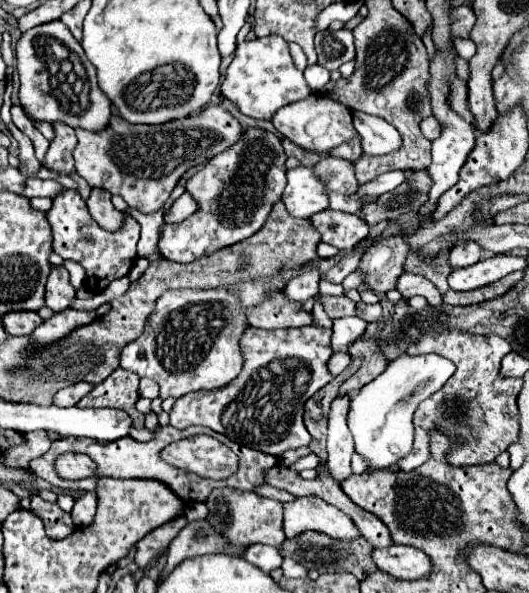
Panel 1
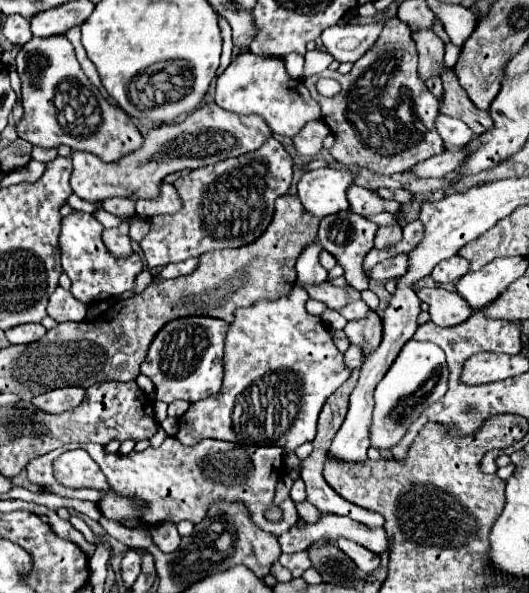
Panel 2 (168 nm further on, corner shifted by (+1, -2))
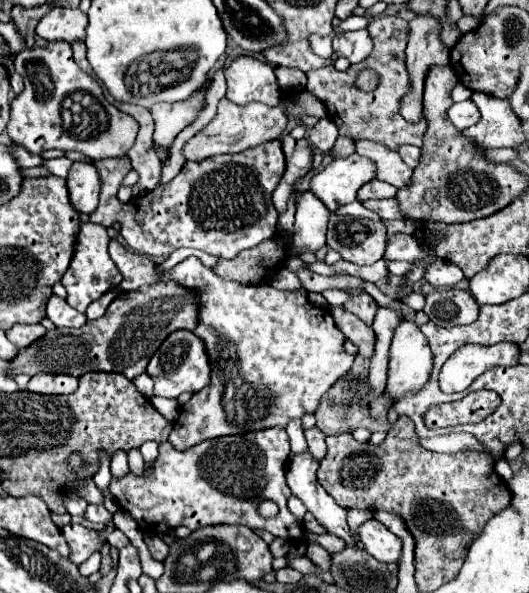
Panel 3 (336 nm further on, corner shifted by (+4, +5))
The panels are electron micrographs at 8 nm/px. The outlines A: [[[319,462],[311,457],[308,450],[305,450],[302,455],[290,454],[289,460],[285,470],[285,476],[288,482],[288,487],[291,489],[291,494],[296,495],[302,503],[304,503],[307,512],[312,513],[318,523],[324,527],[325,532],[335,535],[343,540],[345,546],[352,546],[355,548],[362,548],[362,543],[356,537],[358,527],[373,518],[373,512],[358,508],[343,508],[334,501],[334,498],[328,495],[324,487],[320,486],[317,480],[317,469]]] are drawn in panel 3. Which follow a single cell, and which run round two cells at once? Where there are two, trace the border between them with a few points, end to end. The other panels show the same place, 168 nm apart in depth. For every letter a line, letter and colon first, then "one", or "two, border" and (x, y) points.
A: two, border (345, 508), (346, 522), (355, 533)

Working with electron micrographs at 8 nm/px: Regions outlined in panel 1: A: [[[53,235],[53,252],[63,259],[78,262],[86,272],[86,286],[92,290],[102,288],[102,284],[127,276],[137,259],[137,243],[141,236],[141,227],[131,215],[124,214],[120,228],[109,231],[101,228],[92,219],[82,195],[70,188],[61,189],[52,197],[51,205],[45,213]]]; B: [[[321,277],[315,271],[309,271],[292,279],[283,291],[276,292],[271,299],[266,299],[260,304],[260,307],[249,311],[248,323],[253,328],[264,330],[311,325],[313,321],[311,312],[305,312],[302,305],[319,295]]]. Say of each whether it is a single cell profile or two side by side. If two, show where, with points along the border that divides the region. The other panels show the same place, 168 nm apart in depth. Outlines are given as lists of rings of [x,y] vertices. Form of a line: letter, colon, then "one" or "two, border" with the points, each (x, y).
A: one
B: two, border (283, 290), (284, 296), (290, 302), (296, 302), (301, 305)

